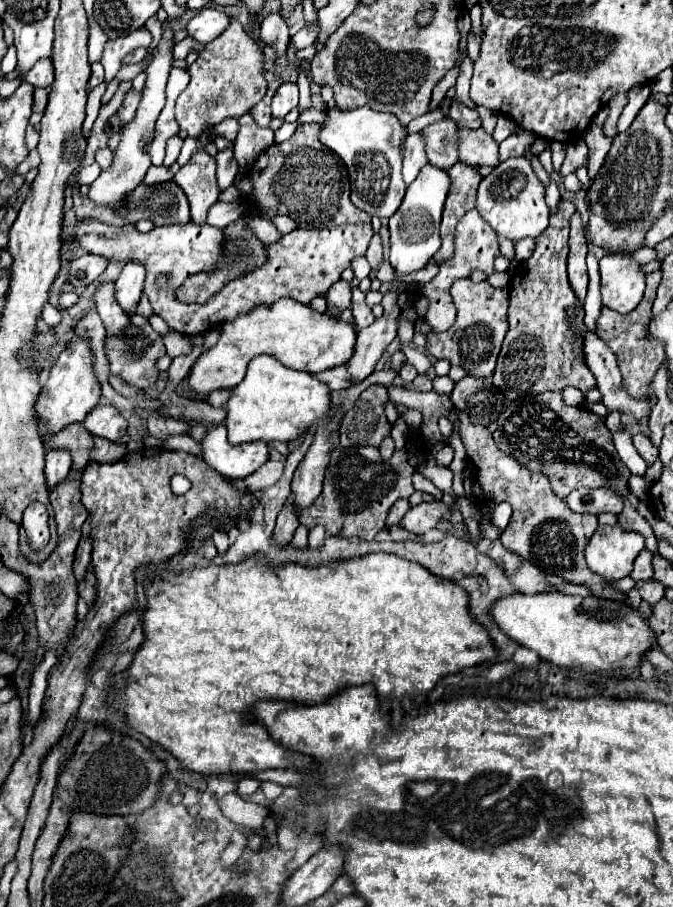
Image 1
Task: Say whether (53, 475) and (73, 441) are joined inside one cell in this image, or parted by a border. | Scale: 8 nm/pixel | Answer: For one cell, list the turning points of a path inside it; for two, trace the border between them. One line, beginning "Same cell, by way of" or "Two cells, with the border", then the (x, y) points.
Two cells, with the border (54, 448), (65, 449), (69, 451), (69, 454), (72, 456), (73, 459), (71, 469)

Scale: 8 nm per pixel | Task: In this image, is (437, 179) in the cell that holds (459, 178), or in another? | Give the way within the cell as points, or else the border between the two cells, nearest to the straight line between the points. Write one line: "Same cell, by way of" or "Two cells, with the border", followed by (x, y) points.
Two cells, with the border (433, 259), (436, 251), (441, 247), (439, 228), (444, 203), (450, 188), (450, 177), (448, 177), (446, 170)

